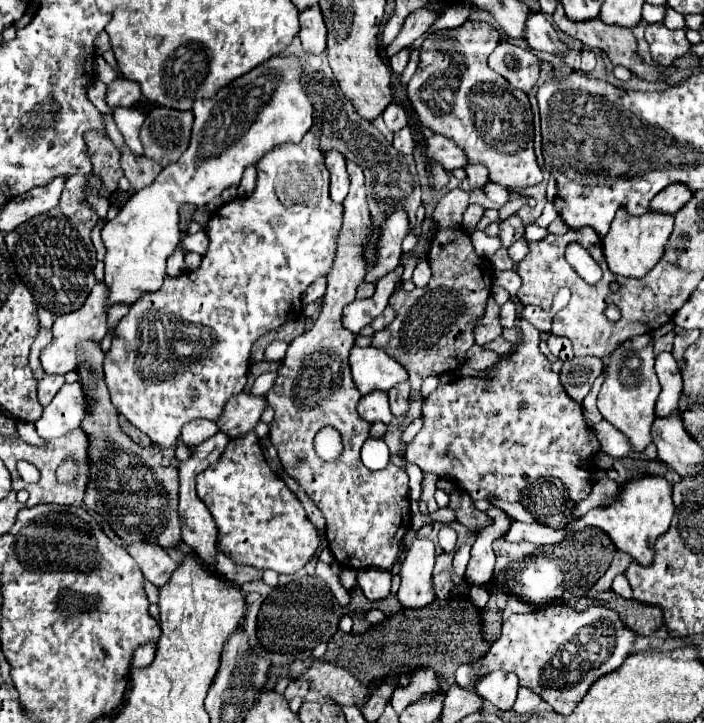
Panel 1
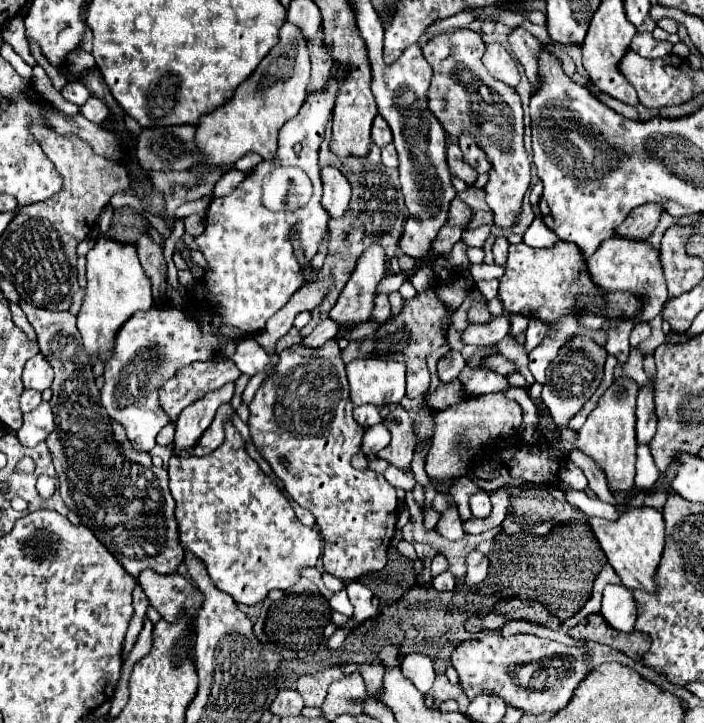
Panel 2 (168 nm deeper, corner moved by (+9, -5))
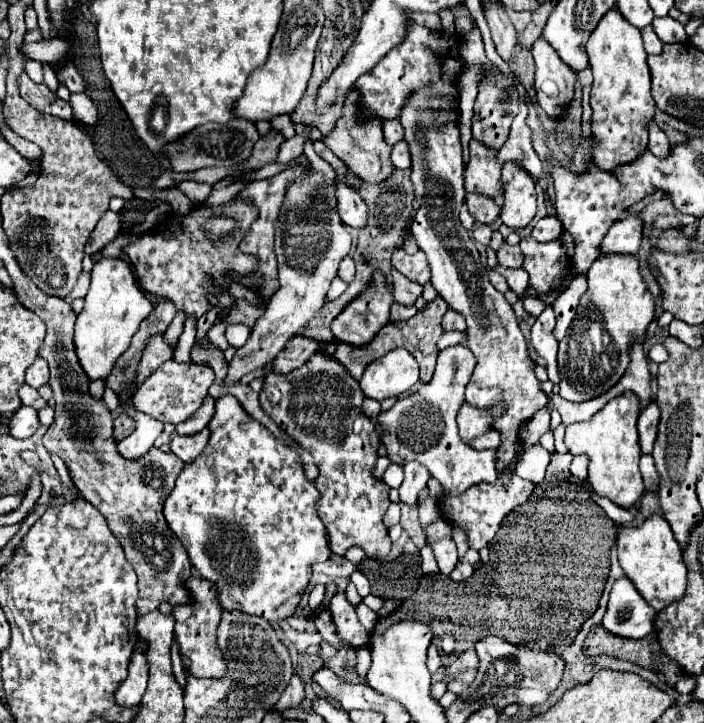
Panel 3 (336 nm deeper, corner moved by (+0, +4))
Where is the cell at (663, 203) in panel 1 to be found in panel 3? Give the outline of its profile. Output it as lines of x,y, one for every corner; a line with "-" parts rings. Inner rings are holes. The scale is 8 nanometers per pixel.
632,214
616,222
602,240
602,254
636,254
642,240
642,220

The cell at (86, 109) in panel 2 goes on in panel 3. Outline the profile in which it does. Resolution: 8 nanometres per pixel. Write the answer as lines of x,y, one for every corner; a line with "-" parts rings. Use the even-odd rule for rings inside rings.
72,94
70,98
70,106
74,112
74,118
86,126
94,126
98,120
98,112
94,102
86,96
86,94

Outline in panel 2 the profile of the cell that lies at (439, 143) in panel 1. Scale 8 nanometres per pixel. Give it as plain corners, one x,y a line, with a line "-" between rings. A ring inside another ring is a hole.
455,141
447,145
447,167
449,167
449,171
451,171
455,177
463,179
467,185
471,185
471,183
477,179
475,169
471,169
467,163
463,163
461,149
459,149
459,145
457,145

